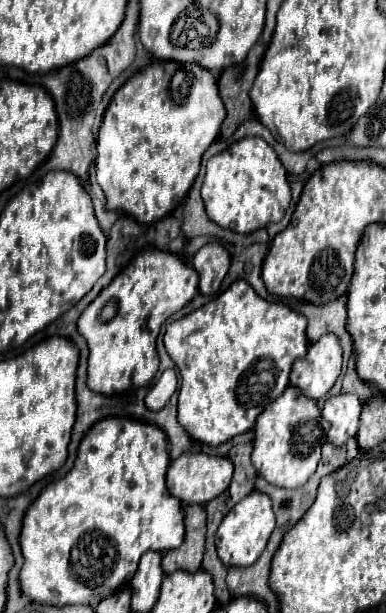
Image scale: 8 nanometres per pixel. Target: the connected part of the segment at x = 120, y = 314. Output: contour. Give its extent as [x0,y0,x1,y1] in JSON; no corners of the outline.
[78,247,198,395]

